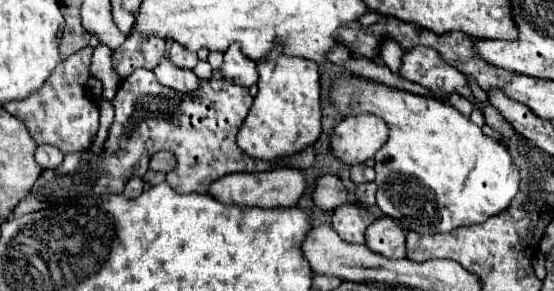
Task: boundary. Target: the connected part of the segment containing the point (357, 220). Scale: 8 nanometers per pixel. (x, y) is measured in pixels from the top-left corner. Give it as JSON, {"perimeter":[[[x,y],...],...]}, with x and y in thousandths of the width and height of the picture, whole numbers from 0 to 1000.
{"perimeter":[[[617,704],[603,718],[599,780],[628,835],[657,835],[657,801],[679,746],[650,704]]]}

